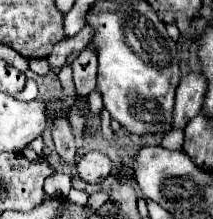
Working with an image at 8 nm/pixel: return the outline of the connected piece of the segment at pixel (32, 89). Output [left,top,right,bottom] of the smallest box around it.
[16,79,38,101]

